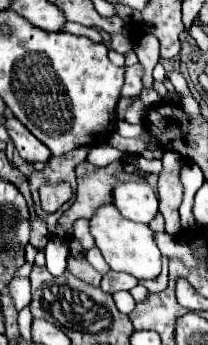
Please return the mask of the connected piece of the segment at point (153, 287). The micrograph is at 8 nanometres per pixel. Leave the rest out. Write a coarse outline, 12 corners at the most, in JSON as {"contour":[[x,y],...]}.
{"contour":[[167,265],[153,281],[143,281],[151,293],[167,287]]}

